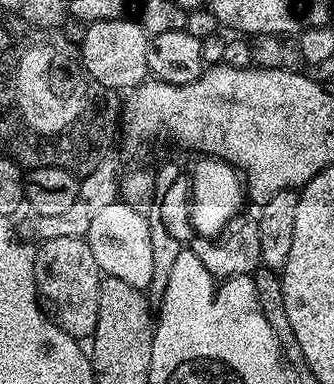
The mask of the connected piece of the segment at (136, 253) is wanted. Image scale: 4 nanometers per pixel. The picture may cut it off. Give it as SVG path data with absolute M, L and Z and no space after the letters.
M116 202L105 206L89 226L85 239L103 276L121 278L134 288L150 289L155 280L150 222L136 205Z

